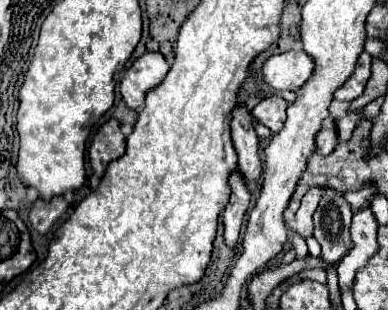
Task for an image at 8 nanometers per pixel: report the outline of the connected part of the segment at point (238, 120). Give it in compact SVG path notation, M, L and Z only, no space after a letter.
M237 104L233 108L231 138L233 138L233 148L237 152L237 158L239 158L239 170L241 174L245 174L247 182L253 184L261 174L259 138L253 126L253 116L245 108L245 104Z

